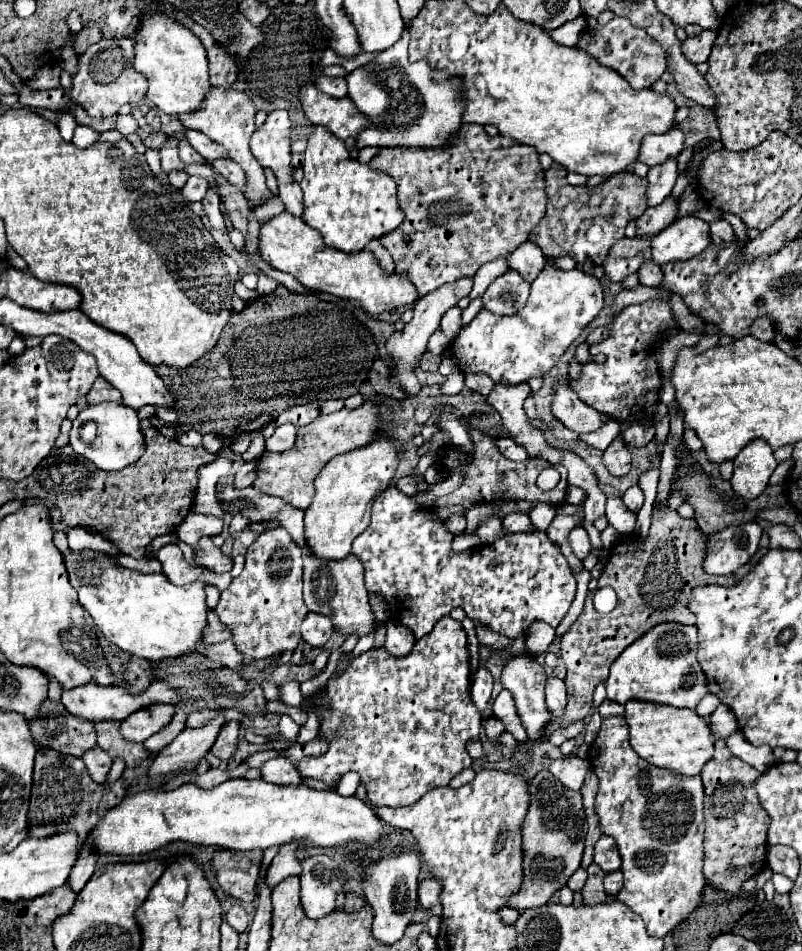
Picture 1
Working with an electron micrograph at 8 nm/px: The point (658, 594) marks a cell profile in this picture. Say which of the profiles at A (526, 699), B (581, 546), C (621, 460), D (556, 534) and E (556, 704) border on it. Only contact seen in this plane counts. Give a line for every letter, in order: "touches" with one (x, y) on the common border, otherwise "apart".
A: touches (541, 730)
B: apart
C: apart
D: apart
E: touches (566, 700)

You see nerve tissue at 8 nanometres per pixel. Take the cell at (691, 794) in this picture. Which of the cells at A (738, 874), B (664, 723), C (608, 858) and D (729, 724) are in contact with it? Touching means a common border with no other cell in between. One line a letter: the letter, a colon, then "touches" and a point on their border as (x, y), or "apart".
A: touches (704, 829)
B: touches (648, 761)
C: touches (616, 846)
D: apart

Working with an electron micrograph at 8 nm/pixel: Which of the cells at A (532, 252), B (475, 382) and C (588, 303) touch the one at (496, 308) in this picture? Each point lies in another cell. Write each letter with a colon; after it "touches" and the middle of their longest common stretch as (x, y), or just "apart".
A: touches (520, 275)
B: apart
C: touches (511, 314)

